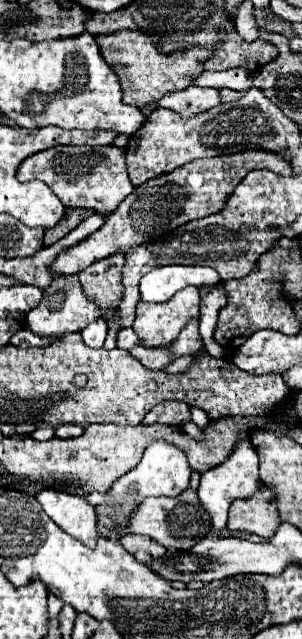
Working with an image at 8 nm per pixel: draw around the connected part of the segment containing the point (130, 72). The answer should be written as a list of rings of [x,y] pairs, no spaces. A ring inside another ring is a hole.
[[[121,30],[115,34],[99,36],[97,44],[105,60],[123,80],[123,102],[137,108],[155,104],[159,98],[163,98],[163,94],[191,86],[193,80],[203,72],[201,64],[211,58],[211,50],[207,50],[205,46],[193,46],[191,50],[181,50],[175,54],[161,54],[155,46],[155,40],[137,30]]]

